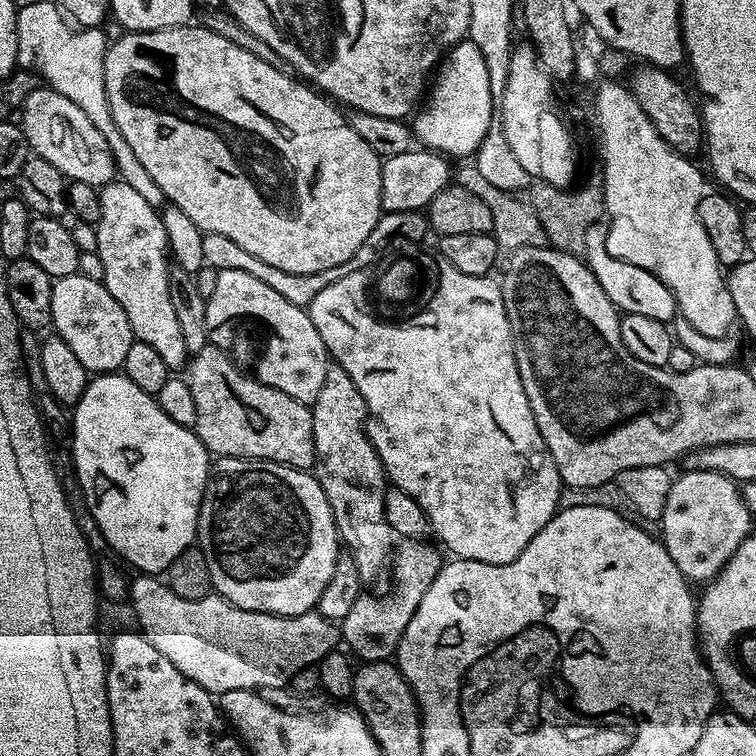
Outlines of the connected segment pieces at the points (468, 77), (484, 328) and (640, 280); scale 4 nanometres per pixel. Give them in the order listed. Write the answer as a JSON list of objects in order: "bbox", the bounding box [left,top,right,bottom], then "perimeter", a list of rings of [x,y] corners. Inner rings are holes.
[{"bbox":[410,40,494,158],"perimeter":[[[461,40],[440,61],[427,100],[423,105],[424,112],[417,111],[410,124],[415,139],[423,147],[439,152],[445,158],[475,157],[482,138],[486,138],[486,134],[494,127],[494,97],[490,90],[490,74],[486,74],[486,61],[482,59],[482,50],[478,50],[472,40]]]},{"bbox":[306,246,562,564],"perimeter":[[[412,246],[408,252],[408,260],[396,260],[391,264],[390,261],[384,260],[381,264],[372,264],[369,268],[357,267],[350,274],[346,274],[346,278],[338,278],[334,282],[334,286],[326,286],[326,290],[322,290],[318,294],[318,298],[314,298],[314,302],[310,302],[306,309],[308,317],[314,322],[314,330],[318,340],[324,343],[326,351],[332,355],[331,359],[335,363],[340,364],[342,370],[346,370],[350,378],[354,380],[354,385],[358,386],[361,391],[362,398],[368,407],[368,418],[366,421],[366,431],[368,434],[368,441],[374,446],[374,450],[378,454],[378,458],[384,467],[385,477],[393,485],[396,484],[405,492],[403,494],[409,501],[418,502],[418,506],[422,506],[422,510],[426,514],[431,531],[436,532],[435,539],[439,541],[445,549],[450,551],[464,562],[471,562],[473,564],[514,564],[518,558],[518,554],[522,554],[522,550],[526,550],[526,546],[530,542],[530,538],[534,538],[534,534],[538,534],[538,530],[542,530],[542,526],[546,526],[546,522],[550,522],[553,516],[556,515],[559,509],[559,496],[562,489],[562,481],[558,474],[558,466],[554,462],[554,458],[550,454],[550,450],[546,446],[546,442],[542,438],[542,434],[538,430],[538,426],[534,422],[534,414],[530,410],[530,402],[526,398],[526,390],[522,386],[522,378],[518,374],[518,366],[516,365],[516,353],[518,351],[517,345],[514,343],[514,333],[508,315],[506,314],[506,306],[504,305],[504,294],[499,283],[496,284],[492,278],[488,276],[475,276],[474,274],[462,274],[460,270],[454,270],[454,266],[450,266],[450,262],[446,262],[446,258],[442,258],[435,251],[427,252],[426,249],[420,248],[424,246]]]},{"bbox":[582,223,678,322],"perimeter":[[[596,223],[586,230],[583,240],[582,256],[588,269],[598,278],[598,286],[606,290],[606,298],[610,298],[612,305],[621,313],[642,314],[647,318],[672,322],[677,319],[678,311],[676,299],[667,285],[653,272],[632,265],[630,262],[612,258],[606,250],[607,227],[603,223]]]}]

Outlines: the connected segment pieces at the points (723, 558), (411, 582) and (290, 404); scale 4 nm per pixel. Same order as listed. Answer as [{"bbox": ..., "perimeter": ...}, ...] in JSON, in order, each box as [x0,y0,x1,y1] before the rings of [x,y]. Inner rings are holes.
[{"bbox":[660,470,754,582],"perimeter":[[[695,470],[681,471],[681,476],[676,476],[671,481],[669,493],[666,494],[664,513],[660,515],[660,536],[664,549],[674,558],[674,566],[682,570],[685,580],[695,582],[704,580],[711,582],[730,562],[732,555],[742,546],[748,533],[753,531],[754,518],[750,510],[744,505],[744,494],[741,485],[721,472],[697,472]]]},{"bbox":[338,539,442,661],"perimeter":[[[427,539],[404,540],[397,543],[390,561],[392,589],[385,596],[361,594],[339,625],[338,631],[343,643],[345,645],[348,643],[347,651],[357,661],[391,661],[395,657],[406,626],[414,618],[414,614],[419,612],[421,604],[425,603],[426,590],[434,588],[442,572],[441,549],[435,543],[432,543],[433,545],[428,543]]]},{"bbox":[190,375,311,464],"perimeter":[[[253,375],[246,380],[246,400],[198,400],[190,398],[194,410],[194,431],[209,453],[215,457],[242,457],[244,459],[277,461],[283,464],[285,460],[304,460],[304,412],[311,407],[276,390],[261,381],[252,384]]]}]

